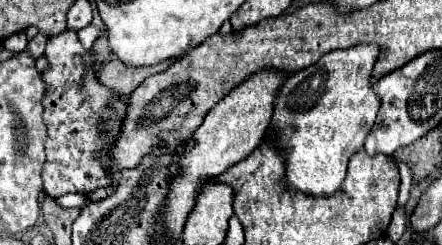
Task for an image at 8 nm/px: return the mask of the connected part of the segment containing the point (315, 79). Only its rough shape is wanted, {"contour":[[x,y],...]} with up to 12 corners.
{"contour":[[379,48],[329,52],[277,90],[263,142],[285,186],[333,196],[381,104]]}

